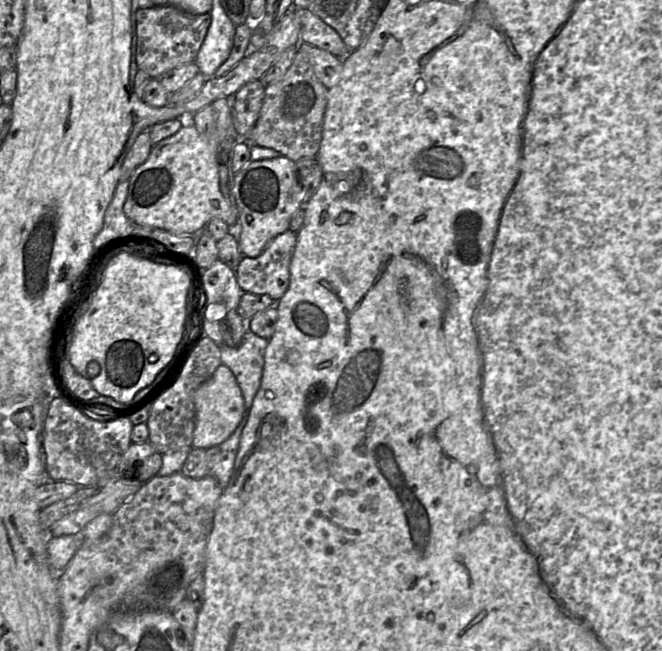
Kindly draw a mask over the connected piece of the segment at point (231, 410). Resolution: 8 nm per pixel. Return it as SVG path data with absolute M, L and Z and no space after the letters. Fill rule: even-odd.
M221 364L194 394L195 429L192 446L208 449L227 440L244 417L245 405L241 389L233 372Z

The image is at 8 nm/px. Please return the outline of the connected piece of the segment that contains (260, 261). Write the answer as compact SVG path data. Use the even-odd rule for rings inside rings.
M287 229L273 238L257 257L243 257L236 269L242 291L266 294L277 302L289 286L290 262L297 232Z

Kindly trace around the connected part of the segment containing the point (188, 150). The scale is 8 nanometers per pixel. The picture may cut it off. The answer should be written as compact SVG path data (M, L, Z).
M218 98L211 103L216 112L216 128L210 135L203 135L194 125L182 126L175 134L156 145L147 160L133 172L129 179L124 213L134 223L160 228L176 235L194 235L206 229L212 218L220 218L231 228L238 224L237 208L231 207L219 188L219 172L216 153L228 128L232 125L233 102Z

